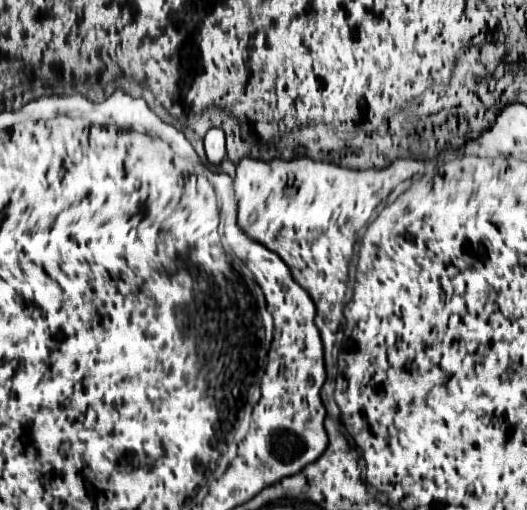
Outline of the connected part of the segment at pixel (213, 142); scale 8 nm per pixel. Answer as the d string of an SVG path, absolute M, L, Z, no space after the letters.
M210 129L204 137L206 157L212 165L218 165L226 157L226 145L224 145L224 131L222 129Z

